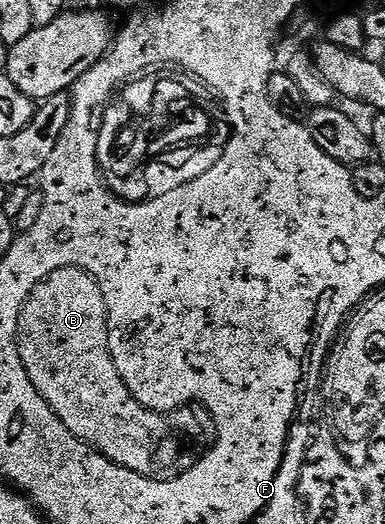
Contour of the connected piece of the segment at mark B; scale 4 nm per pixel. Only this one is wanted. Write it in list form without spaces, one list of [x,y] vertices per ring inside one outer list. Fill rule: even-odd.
[[[63,266],[58,268],[58,272],[50,272],[50,276],[46,276],[46,280],[39,282],[34,292],[28,294],[20,313],[16,336],[20,344],[22,364],[30,376],[30,384],[34,384],[42,400],[50,404],[64,427],[75,438],[82,440],[99,454],[104,454],[114,464],[140,474],[140,422],[144,422],[144,430],[148,430],[148,418],[152,418],[152,410],[147,410],[132,395],[130,388],[126,388],[114,364],[108,343],[106,300],[94,276],[76,266]]]

